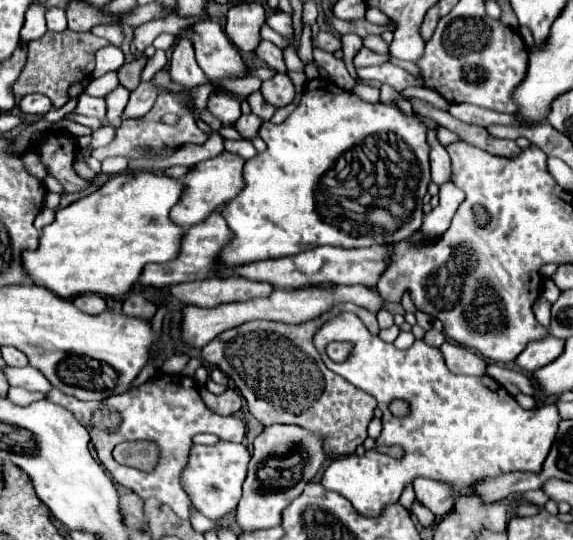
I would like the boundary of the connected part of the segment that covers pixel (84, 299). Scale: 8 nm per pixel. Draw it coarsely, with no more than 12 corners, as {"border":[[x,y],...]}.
{"border":[[92,293],[78,295],[72,303],[88,315],[100,315],[106,301]]}

